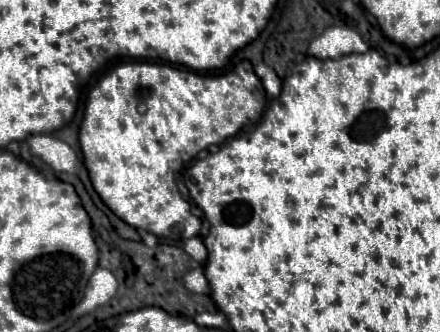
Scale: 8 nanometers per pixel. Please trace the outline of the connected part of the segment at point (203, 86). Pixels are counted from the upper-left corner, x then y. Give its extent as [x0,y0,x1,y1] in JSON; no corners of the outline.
[79,61,265,239]

